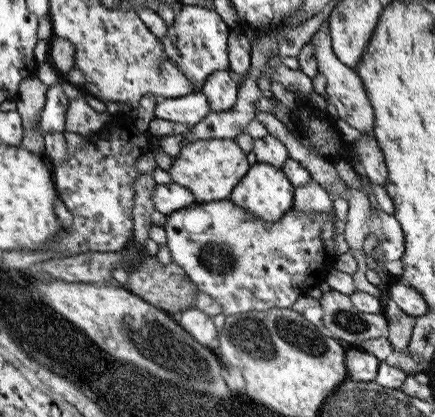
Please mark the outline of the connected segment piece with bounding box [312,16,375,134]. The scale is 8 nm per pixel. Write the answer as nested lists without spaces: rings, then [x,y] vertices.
[[[329,16],[325,18],[323,23],[327,24],[327,26],[324,27],[323,24],[321,25],[320,30],[317,30],[316,34],[313,35],[312,42],[315,44],[317,65],[327,80],[328,98],[338,111],[339,119],[346,122],[350,127],[356,128],[361,133],[373,133],[375,120],[374,109],[372,109],[372,105],[370,105],[370,101],[366,97],[364,83],[362,83],[362,79],[355,73],[353,68],[342,64],[336,58],[335,52],[332,50],[333,46],[329,33]]]

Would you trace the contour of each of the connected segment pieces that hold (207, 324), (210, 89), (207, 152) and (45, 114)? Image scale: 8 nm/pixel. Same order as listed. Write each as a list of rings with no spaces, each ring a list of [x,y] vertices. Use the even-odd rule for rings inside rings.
[[[197,307],[189,308],[179,312],[176,316],[177,323],[202,346],[216,348],[219,333],[212,321],[212,317],[202,312]]]
[[[215,70],[209,74],[202,86],[202,93],[210,102],[210,112],[219,115],[232,110],[237,102],[239,86],[232,81],[228,71]]]
[[[235,139],[196,140],[182,144],[181,147],[180,154],[174,160],[168,173],[170,173],[172,182],[192,192],[196,203],[228,199],[232,189],[248,172],[250,166],[247,154],[242,151]]]
[[[60,76],[56,84],[47,87],[45,105],[38,121],[38,128],[42,134],[61,134],[65,131],[65,116],[71,101],[62,90],[62,84],[65,80],[66,78]]]

